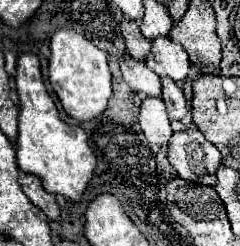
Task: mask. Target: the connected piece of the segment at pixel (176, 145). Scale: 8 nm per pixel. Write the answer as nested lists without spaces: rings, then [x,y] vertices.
[[[189,122],[185,130],[171,136],[167,158],[177,170],[179,178],[205,186],[217,184],[215,172],[221,166],[221,152],[217,152],[217,148],[205,140],[193,122]]]

